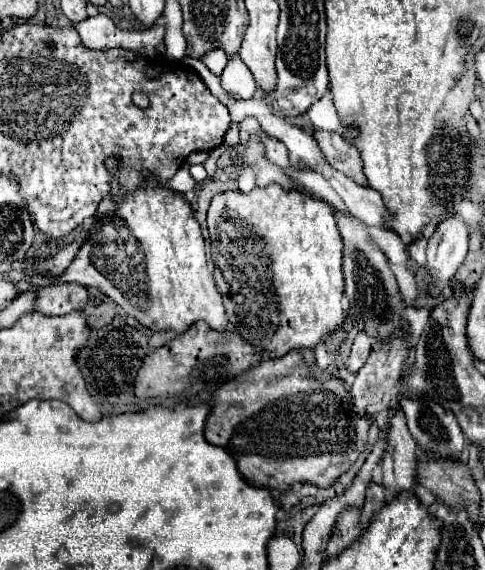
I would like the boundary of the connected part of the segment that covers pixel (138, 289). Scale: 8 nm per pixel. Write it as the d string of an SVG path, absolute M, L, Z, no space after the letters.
M151 179L147 189L137 189L129 199L105 199L93 223L89 227L89 237L83 247L65 269L65 273L57 279L49 277L31 277L33 285L47 287L57 283L79 283L85 287L101 289L111 301L115 301L129 317L137 319L143 327L151 331L175 331L183 333L189 325L203 319L215 331L227 331L227 315L223 309L221 293L215 287L213 273L207 267L203 237L197 219L193 217L191 205L183 195L177 195L165 187L157 187Z

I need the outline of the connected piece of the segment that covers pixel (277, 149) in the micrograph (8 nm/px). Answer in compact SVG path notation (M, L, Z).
M277 141L277 145L263 145L265 147L265 155L271 163L279 165L279 167L289 167L289 159L287 159L287 151L283 151L283 145Z

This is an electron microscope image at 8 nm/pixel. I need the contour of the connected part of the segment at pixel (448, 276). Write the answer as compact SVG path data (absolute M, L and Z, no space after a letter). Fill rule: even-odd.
M461 217L445 219L443 223L439 223L439 229L435 233L439 235L439 241L427 243L427 261L425 261L425 267L429 271L435 271L427 287L427 295L433 297L441 295L443 289L451 283L469 247L467 229Z

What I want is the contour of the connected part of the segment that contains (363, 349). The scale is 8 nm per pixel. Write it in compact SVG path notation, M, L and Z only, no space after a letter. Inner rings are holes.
M359 331L355 341L353 341L347 365L345 365L349 375L355 375L365 365L367 357L369 357L369 351L371 351L371 345L373 345L373 337L367 337L363 331Z

